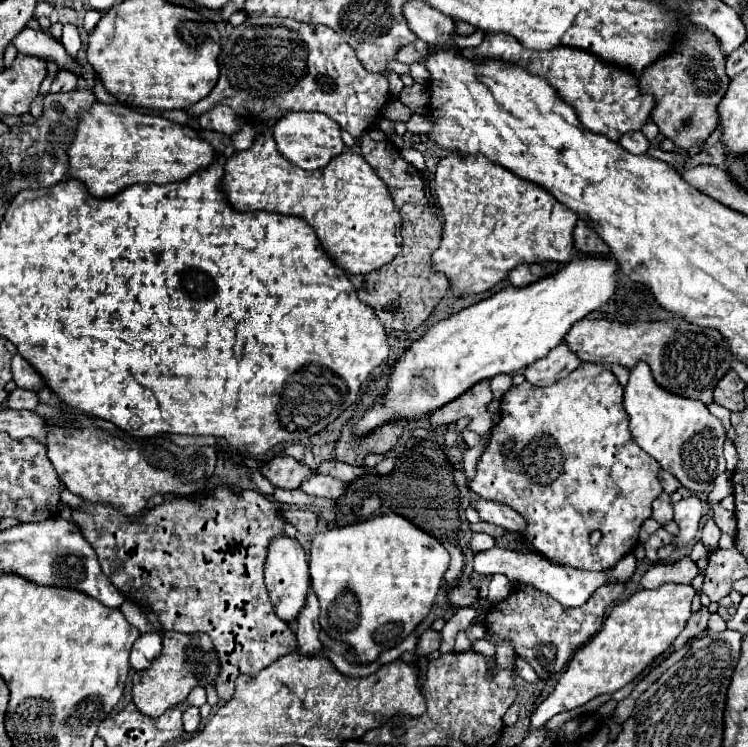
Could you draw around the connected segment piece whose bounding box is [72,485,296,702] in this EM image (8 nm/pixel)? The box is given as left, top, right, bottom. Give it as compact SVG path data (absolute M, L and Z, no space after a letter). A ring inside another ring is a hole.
M222 485L202 499L164 501L140 515L138 521L130 521L130 517L120 515L120 511L108 507L108 503L88 501L84 501L80 509L72 509L72 519L76 519L84 537L96 549L106 577L126 595L126 599L134 599L134 603L140 605L148 603L162 621L164 631L204 631L212 637L222 665L216 691L219 699L226 702L232 697L238 675L258 673L278 657L296 651L296 635L288 623L276 615L262 575L266 547L274 535L284 531L277 511L276 504L258 491L234 491Z

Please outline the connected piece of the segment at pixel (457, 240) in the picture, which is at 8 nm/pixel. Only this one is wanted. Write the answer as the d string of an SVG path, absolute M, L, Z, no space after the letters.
M446 155L440 159L436 167L436 193L438 203L444 213L444 231L442 243L438 251L432 255L432 263L436 271L442 271L452 285L454 295L472 295L484 293L500 283L506 273L518 263L534 263L534 261L558 261L566 263L574 255L572 231L578 223L574 211L568 211L556 197L544 187L536 187L534 183L516 177L502 165L490 163L486 157L476 155Z

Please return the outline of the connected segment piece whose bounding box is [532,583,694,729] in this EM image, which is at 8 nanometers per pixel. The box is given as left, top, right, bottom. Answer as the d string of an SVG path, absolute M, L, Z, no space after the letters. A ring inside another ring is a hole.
M664 583L658 589L640 589L624 603L618 603L606 617L602 629L576 651L554 693L534 711L532 727L538 729L556 713L576 709L602 693L614 693L628 685L654 657L664 653L686 627L686 621L692 615L692 599L692 585Z

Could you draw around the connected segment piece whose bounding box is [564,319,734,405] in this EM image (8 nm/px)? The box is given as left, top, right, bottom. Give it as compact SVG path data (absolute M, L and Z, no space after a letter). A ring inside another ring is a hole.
M582 319L570 327L564 337L568 347L582 359L592 363L620 363L634 367L638 361L646 361L652 367L654 379L668 391L712 403L712 391L716 383L732 369L732 351L720 331L700 329L686 319L668 319L652 323L614 323L608 319ZM664 353L664 355L662 355ZM664 357L664 361L662 361Z

